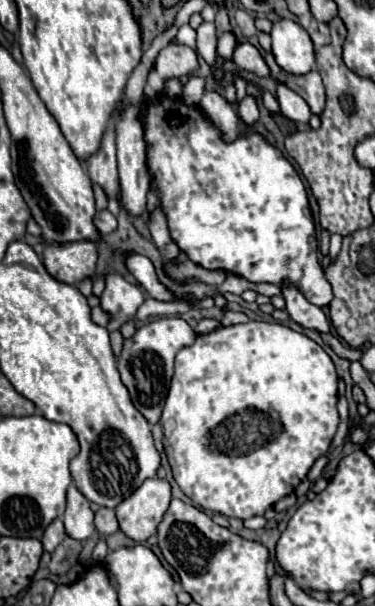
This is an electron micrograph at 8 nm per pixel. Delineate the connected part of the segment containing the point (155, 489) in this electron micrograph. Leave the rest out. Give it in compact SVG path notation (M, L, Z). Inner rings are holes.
M145 480L127 500L123 500L115 508L119 528L125 532L127 538L135 542L145 542L149 536L157 534L157 526L163 520L169 502L171 486L167 480Z

